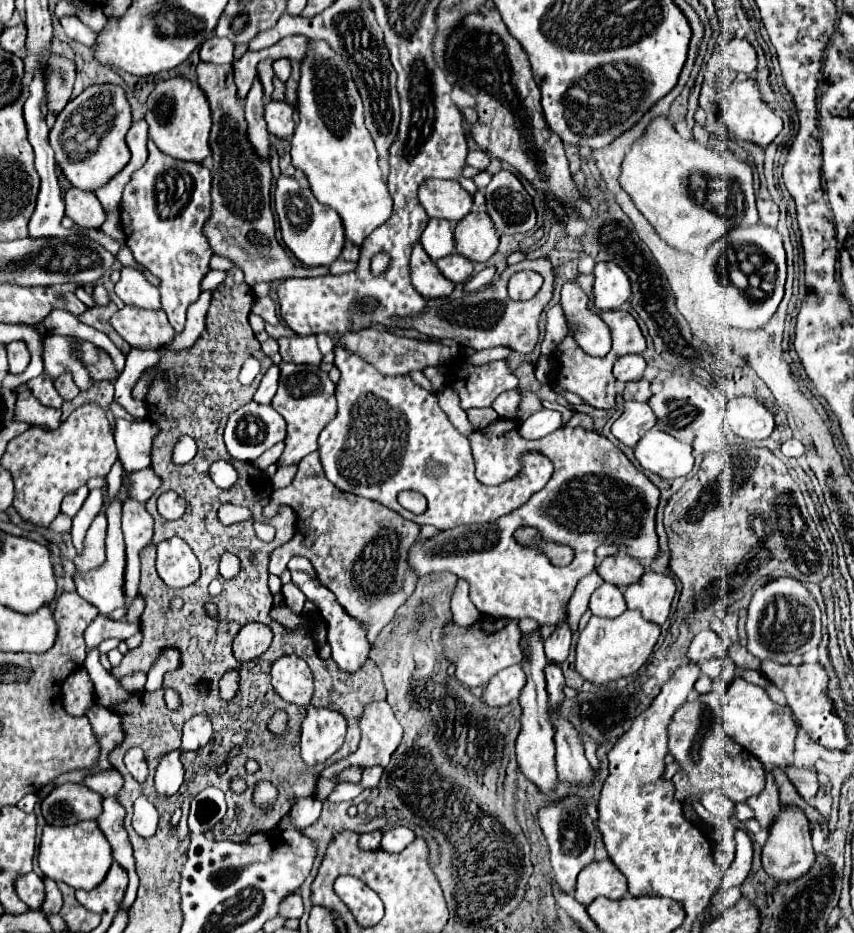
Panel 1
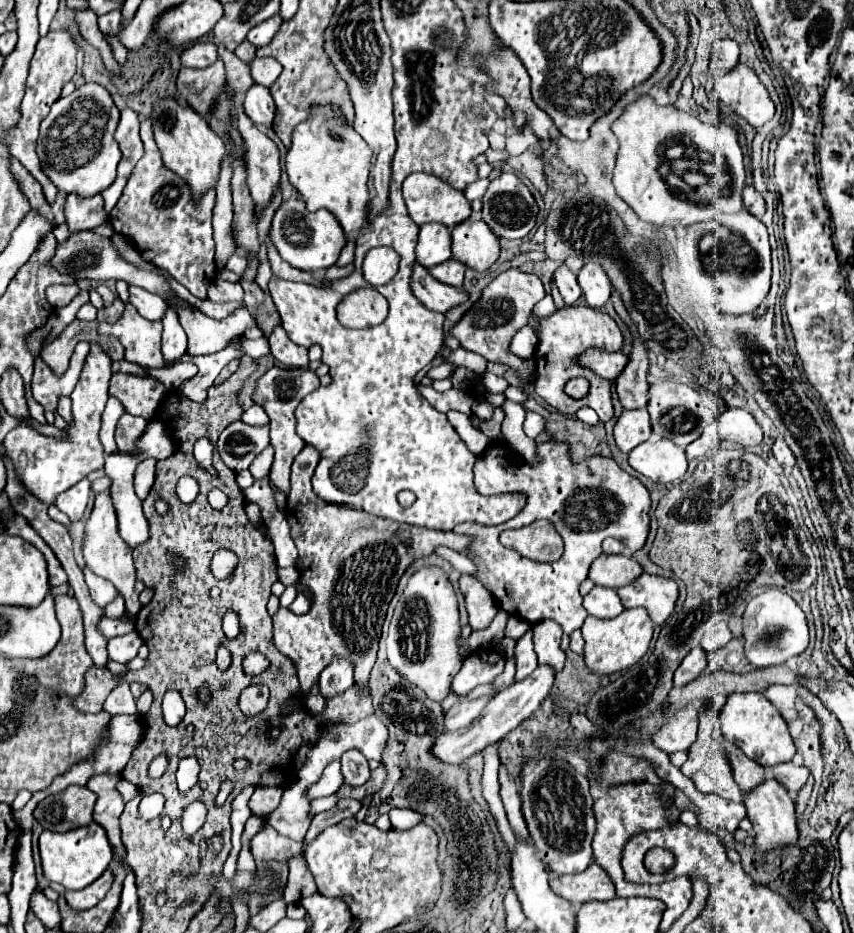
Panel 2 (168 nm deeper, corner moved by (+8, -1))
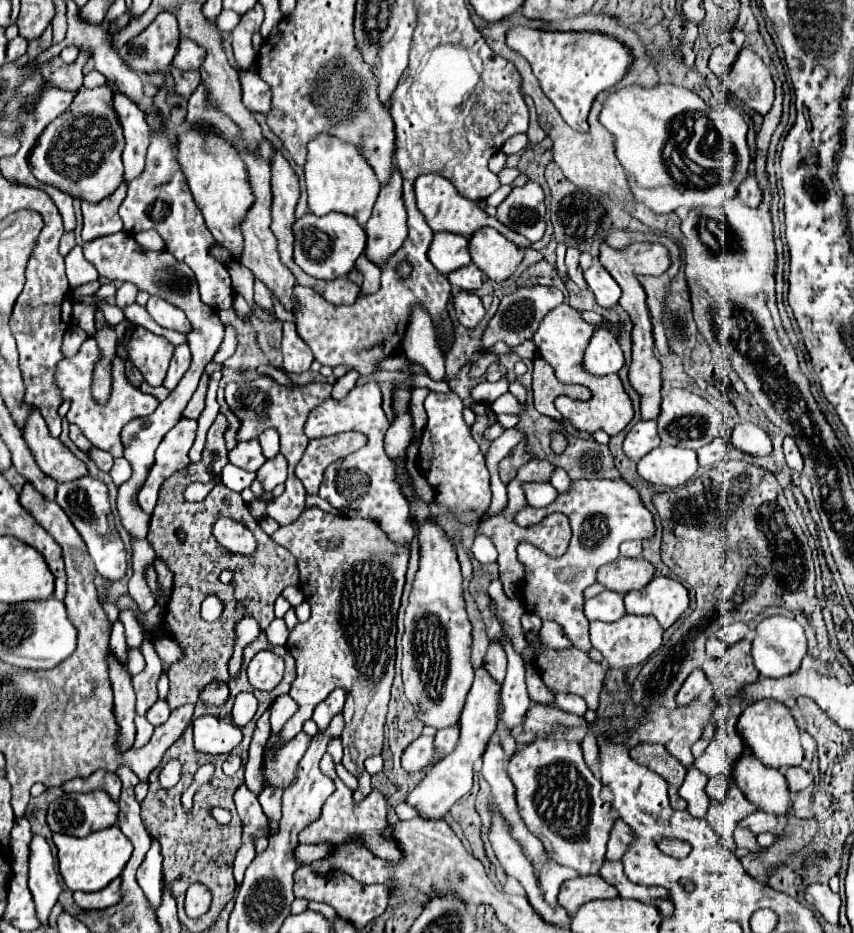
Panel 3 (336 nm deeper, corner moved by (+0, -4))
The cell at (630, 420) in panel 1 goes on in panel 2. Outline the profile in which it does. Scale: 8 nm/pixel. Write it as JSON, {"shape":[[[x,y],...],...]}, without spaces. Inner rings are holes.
{"shape":[[[644,408],[638,410],[624,410],[618,422],[614,424],[614,438],[616,446],[628,454],[632,448],[636,448],[640,442],[648,440],[652,434],[652,424],[648,418],[648,412]]]}

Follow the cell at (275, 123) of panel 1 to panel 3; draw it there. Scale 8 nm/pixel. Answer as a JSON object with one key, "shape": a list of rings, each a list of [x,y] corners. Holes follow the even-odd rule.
{"shape":[[[238,69],[240,85],[242,85],[242,103],[250,111],[266,113],[270,107],[270,87],[258,77],[258,73],[252,73],[250,69]]]}

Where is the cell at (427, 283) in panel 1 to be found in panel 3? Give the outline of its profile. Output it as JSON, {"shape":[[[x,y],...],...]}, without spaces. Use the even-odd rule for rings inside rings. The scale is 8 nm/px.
{"shape":[[[464,291],[454,293],[454,307],[456,307],[456,315],[460,323],[466,329],[474,329],[484,319],[484,313],[486,313],[480,297],[474,293],[464,293]]]}

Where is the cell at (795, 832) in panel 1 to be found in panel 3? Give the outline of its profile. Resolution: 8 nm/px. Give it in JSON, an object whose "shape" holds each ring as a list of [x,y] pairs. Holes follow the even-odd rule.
{"shape":[[[748,749],[734,761],[732,779],[746,799],[754,801],[762,811],[776,813],[778,817],[788,813],[790,797],[784,775],[778,769],[766,767]]]}

